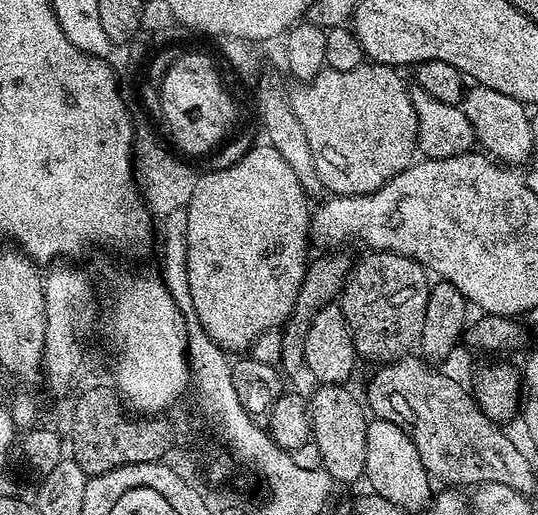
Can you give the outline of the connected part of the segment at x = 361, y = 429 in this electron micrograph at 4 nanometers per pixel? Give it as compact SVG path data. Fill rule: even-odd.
M319 385L308 402L311 439L320 451L322 467L335 481L352 482L363 477L366 462L368 414L361 402L345 385Z

